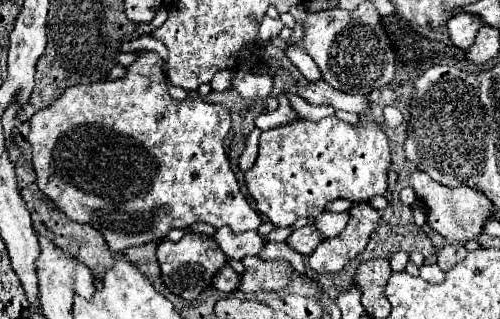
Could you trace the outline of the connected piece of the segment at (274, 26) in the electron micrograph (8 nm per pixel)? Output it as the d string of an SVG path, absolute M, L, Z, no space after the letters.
M263 18L263 26L259 28L259 40L261 42L267 42L273 34L279 34L281 32L281 22L279 22L279 18Z

